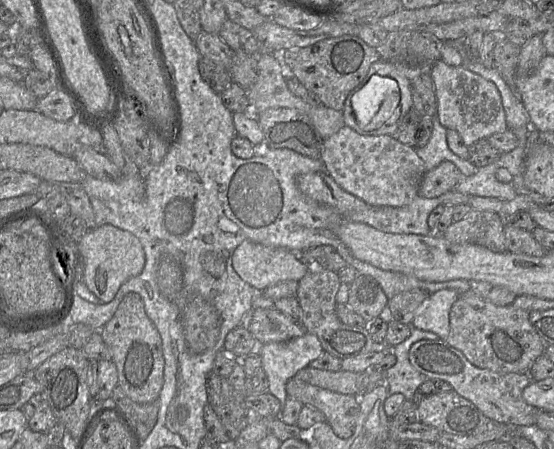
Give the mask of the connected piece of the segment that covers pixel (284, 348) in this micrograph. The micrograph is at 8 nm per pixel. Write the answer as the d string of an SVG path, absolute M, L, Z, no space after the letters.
M308 332L285 342L259 344L255 352L258 352L262 359L269 382L268 391L280 401L281 410L288 398L287 382L298 371L318 359L323 351L317 336Z

